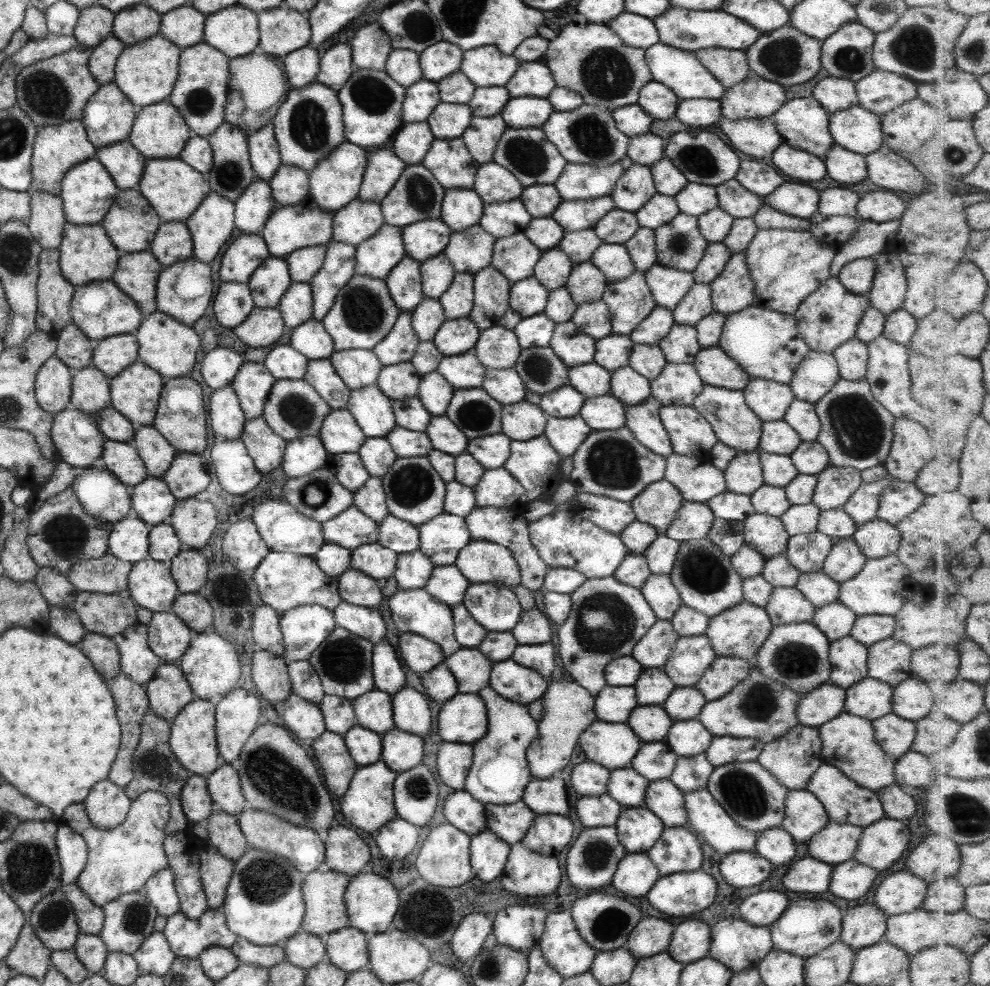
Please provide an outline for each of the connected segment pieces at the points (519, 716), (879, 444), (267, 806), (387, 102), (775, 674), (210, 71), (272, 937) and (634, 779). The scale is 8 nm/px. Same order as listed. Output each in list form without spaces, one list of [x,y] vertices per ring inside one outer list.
[[[489,686],[479,690],[478,695],[486,708],[487,728],[483,738],[471,744],[472,763],[463,790],[484,805],[508,805],[521,800],[525,785],[531,781],[526,750],[537,737],[538,721],[529,716],[527,705],[509,702]]]
[[[839,378],[813,405],[820,423],[816,442],[825,450],[830,465],[861,471],[885,461],[893,441],[895,419],[873,398],[864,378],[858,381]]]
[[[261,721],[236,758],[235,769],[240,788],[247,805],[251,809],[265,811],[281,818],[289,816],[295,826],[305,826],[311,830],[327,830],[333,820],[333,804],[329,791],[323,788],[317,768],[311,764],[300,743],[284,726]]]
[[[354,68],[345,85],[336,93],[341,104],[345,141],[359,146],[382,147],[402,125],[401,111],[405,88],[396,84],[385,71]]]
[[[793,622],[772,626],[763,646],[755,653],[752,666],[765,678],[781,682],[783,686],[805,695],[820,684],[827,683],[831,672],[829,640],[813,623]]]
[[[204,42],[180,50],[176,82],[167,101],[179,111],[192,135],[206,138],[224,121],[229,79],[228,59],[221,51]]]
[[[248,848],[243,856],[234,862],[224,901],[220,907],[227,929],[254,946],[283,943],[300,931],[305,915],[301,882],[302,874],[287,858]]]
[[[630,767],[610,770],[606,793],[619,806],[643,807],[648,780]]]

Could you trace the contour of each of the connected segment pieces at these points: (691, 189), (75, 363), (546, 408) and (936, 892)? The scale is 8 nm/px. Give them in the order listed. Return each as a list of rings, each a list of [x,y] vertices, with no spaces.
[[[687,183],[674,196],[679,213],[692,217],[706,213],[717,207],[716,190],[714,186]]]
[[[69,323],[55,336],[54,356],[72,371],[91,366],[95,346],[73,323]]]
[[[567,384],[541,395],[538,408],[552,418],[571,418],[578,415],[584,399]]]
[[[956,877],[939,879],[927,885],[922,909],[927,912],[955,914],[963,911],[966,904],[966,886]]]

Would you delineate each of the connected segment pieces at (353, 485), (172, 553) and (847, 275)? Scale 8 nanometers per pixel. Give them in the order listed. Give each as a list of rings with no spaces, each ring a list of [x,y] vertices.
[[[356,453],[328,455],[325,467],[334,474],[337,483],[352,494],[370,478],[362,466],[360,457]]]
[[[168,521],[152,525],[148,532],[148,557],[150,559],[169,565],[183,548],[182,542],[175,536],[173,527]]]
[[[872,257],[859,258],[841,267],[838,281],[849,292],[856,295],[867,295],[872,287],[875,275],[875,262]]]

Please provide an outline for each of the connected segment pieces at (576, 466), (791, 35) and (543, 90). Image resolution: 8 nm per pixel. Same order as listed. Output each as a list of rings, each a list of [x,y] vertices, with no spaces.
[[[626,427],[591,430],[572,455],[572,470],[566,480],[577,494],[595,494],[629,503],[651,482],[664,479],[665,465],[665,457],[652,454],[651,450],[641,446]]]
[[[790,24],[766,33],[761,32],[759,38],[744,53],[751,72],[783,88],[805,83],[820,70],[820,41],[800,33]]]
[[[519,62],[519,66],[504,87],[510,98],[547,98],[556,88],[550,70],[539,62]]]

